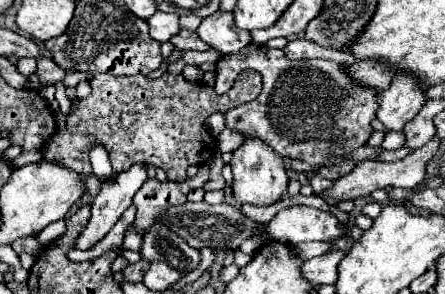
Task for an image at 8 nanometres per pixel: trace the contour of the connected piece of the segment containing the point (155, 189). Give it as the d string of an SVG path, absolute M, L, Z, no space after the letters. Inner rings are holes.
M202 164L198 168L198 174L194 178L188 178L186 182L176 184L170 180L160 182L156 178L148 178L134 196L138 214L136 214L136 220L132 226L136 228L136 232L146 232L152 226L154 218L160 216L162 212L166 212L168 206L184 204L188 192L196 190L196 188L204 188L208 176L210 176L210 164Z

